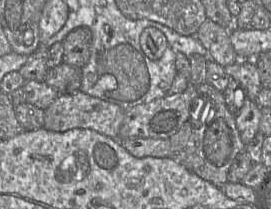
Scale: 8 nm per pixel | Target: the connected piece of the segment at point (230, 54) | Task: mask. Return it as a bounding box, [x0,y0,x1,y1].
[196,19,239,67]

